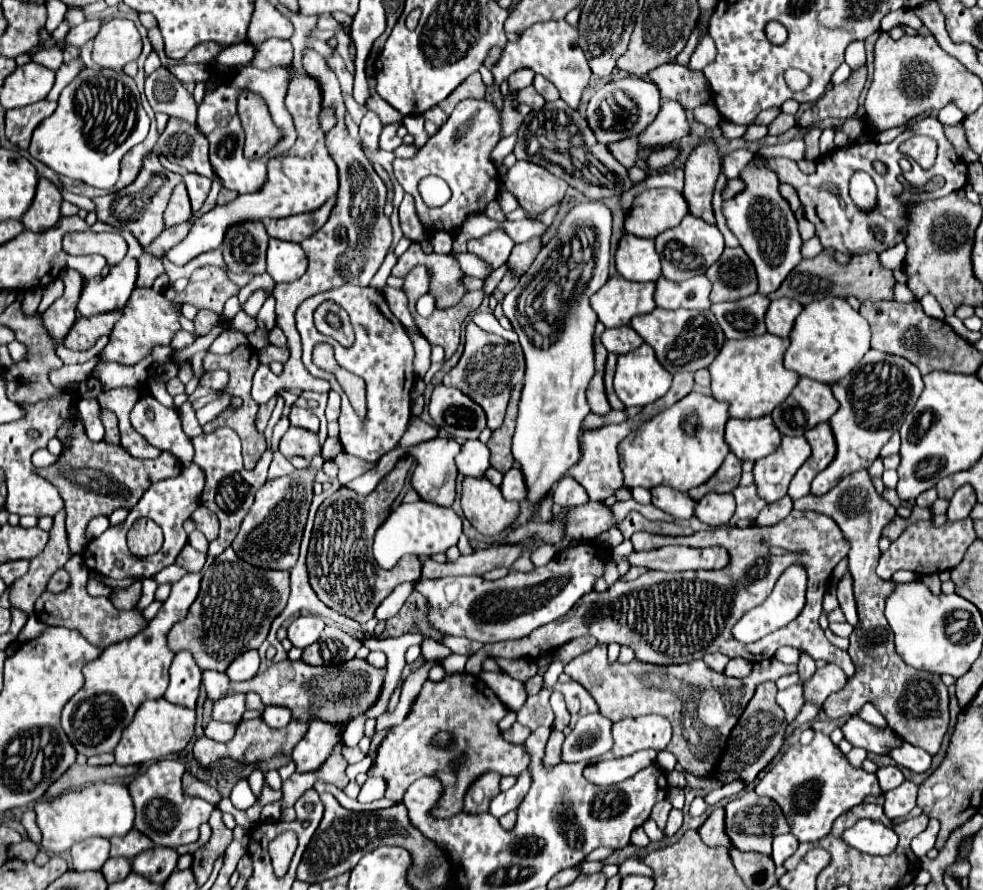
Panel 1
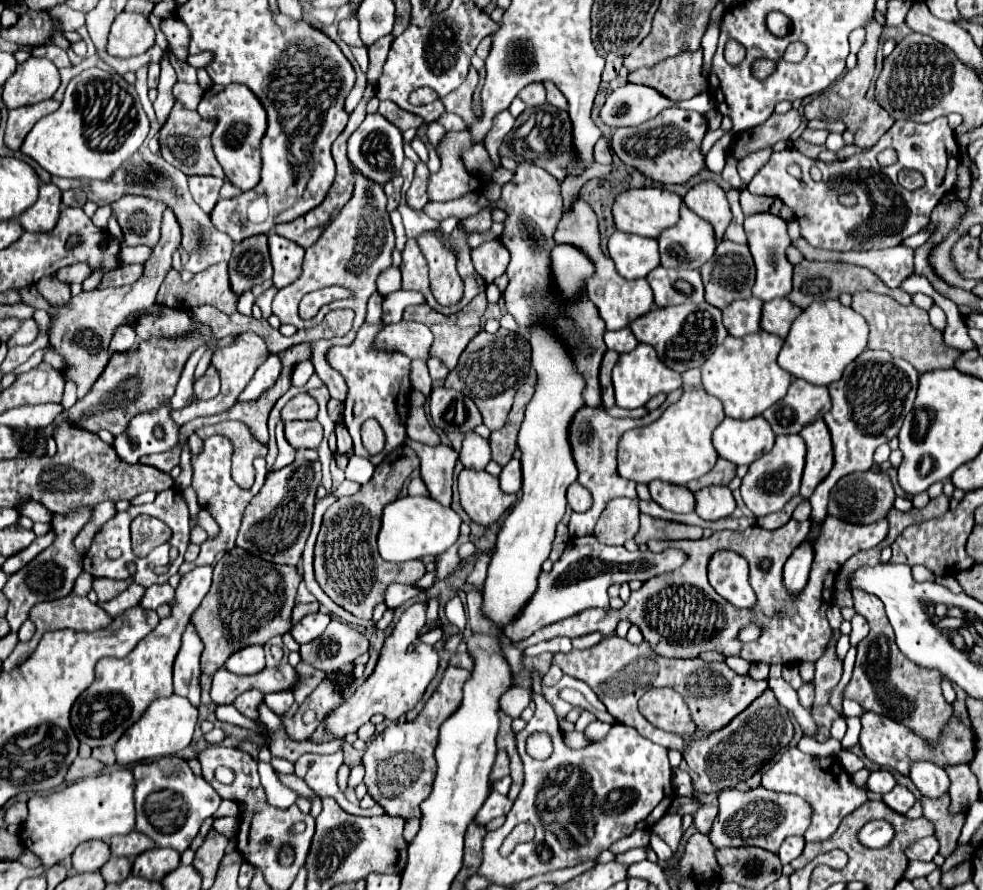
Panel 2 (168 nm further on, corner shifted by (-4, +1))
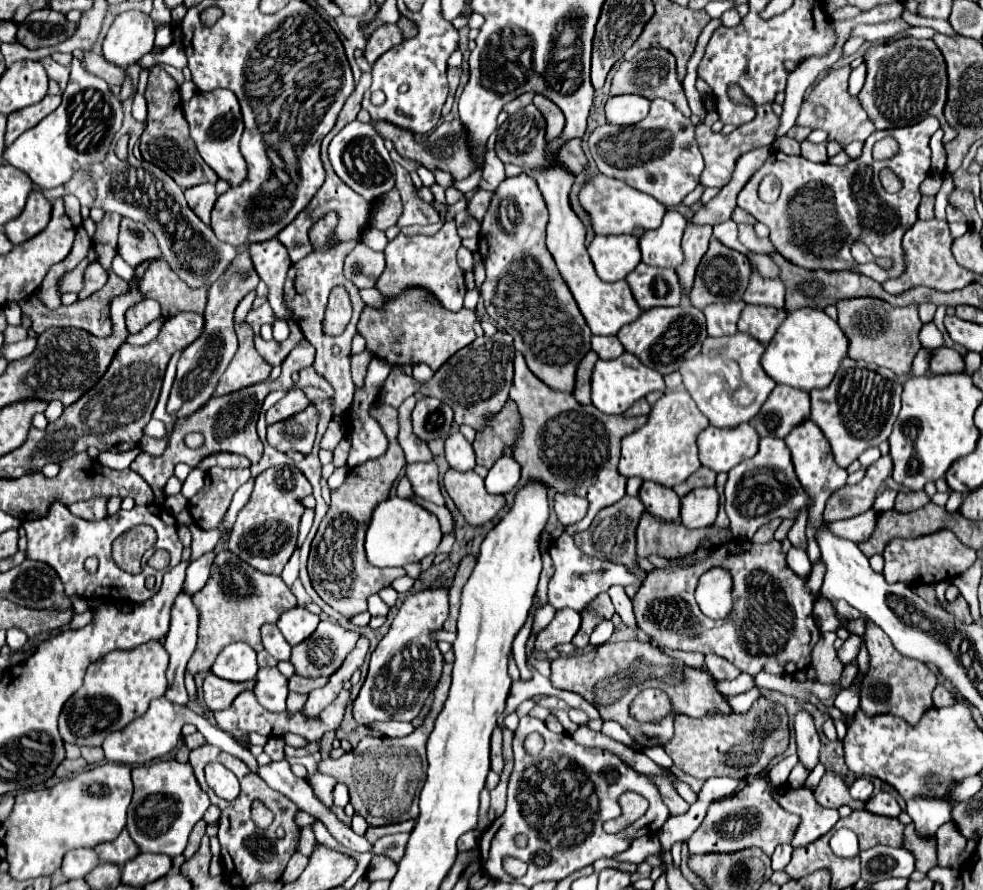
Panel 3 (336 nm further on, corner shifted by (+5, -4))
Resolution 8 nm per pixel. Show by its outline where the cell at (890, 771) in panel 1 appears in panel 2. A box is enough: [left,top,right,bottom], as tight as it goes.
[867,769,897,795]

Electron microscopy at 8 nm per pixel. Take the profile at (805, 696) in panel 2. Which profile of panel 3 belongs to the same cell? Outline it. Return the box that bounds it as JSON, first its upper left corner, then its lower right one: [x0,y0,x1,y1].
[794,710,820,772]

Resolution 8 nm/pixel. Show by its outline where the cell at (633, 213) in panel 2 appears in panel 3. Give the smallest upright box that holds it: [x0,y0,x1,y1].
[578,174,666,238]

